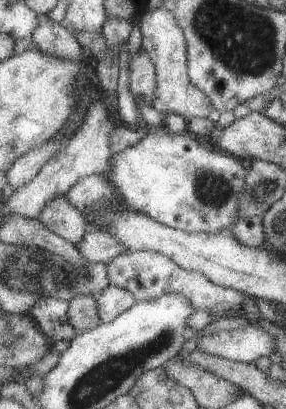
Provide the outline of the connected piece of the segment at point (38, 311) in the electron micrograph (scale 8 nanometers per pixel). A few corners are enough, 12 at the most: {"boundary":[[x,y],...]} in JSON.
{"boundary":[[40,297],[30,315],[49,340],[73,341],[71,302]]}

